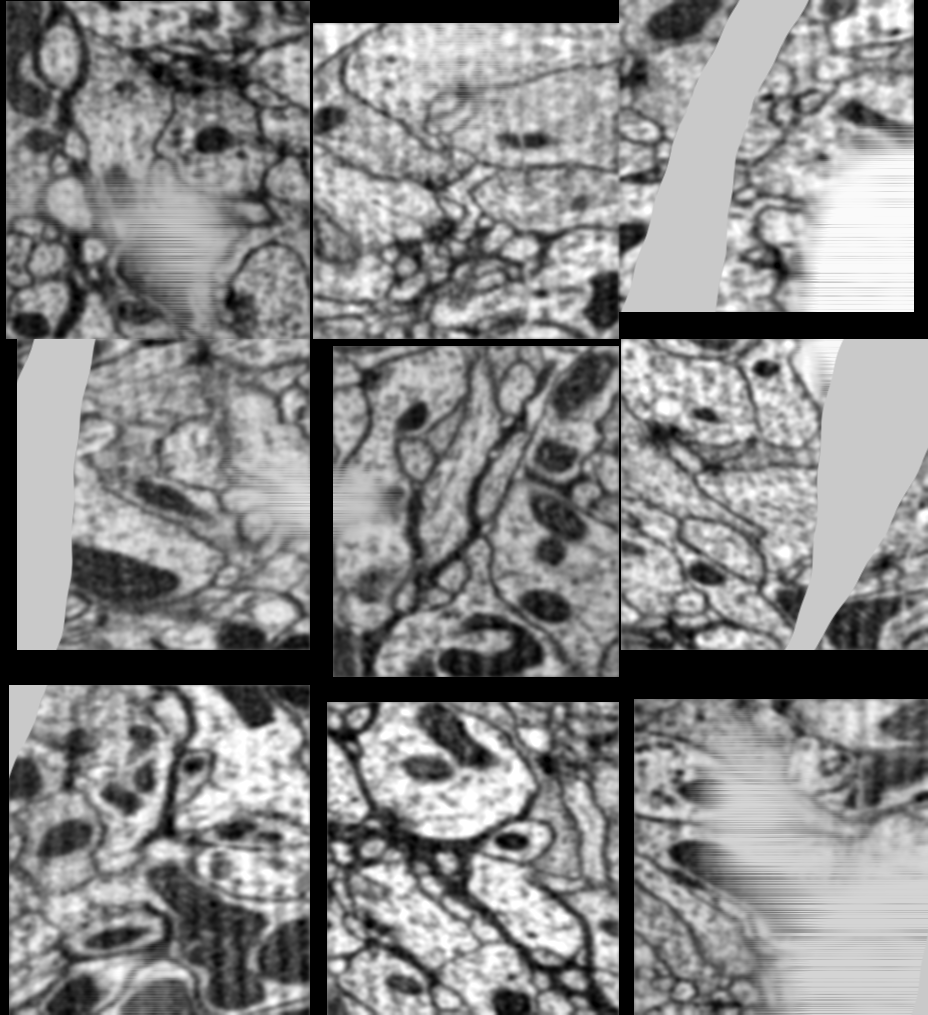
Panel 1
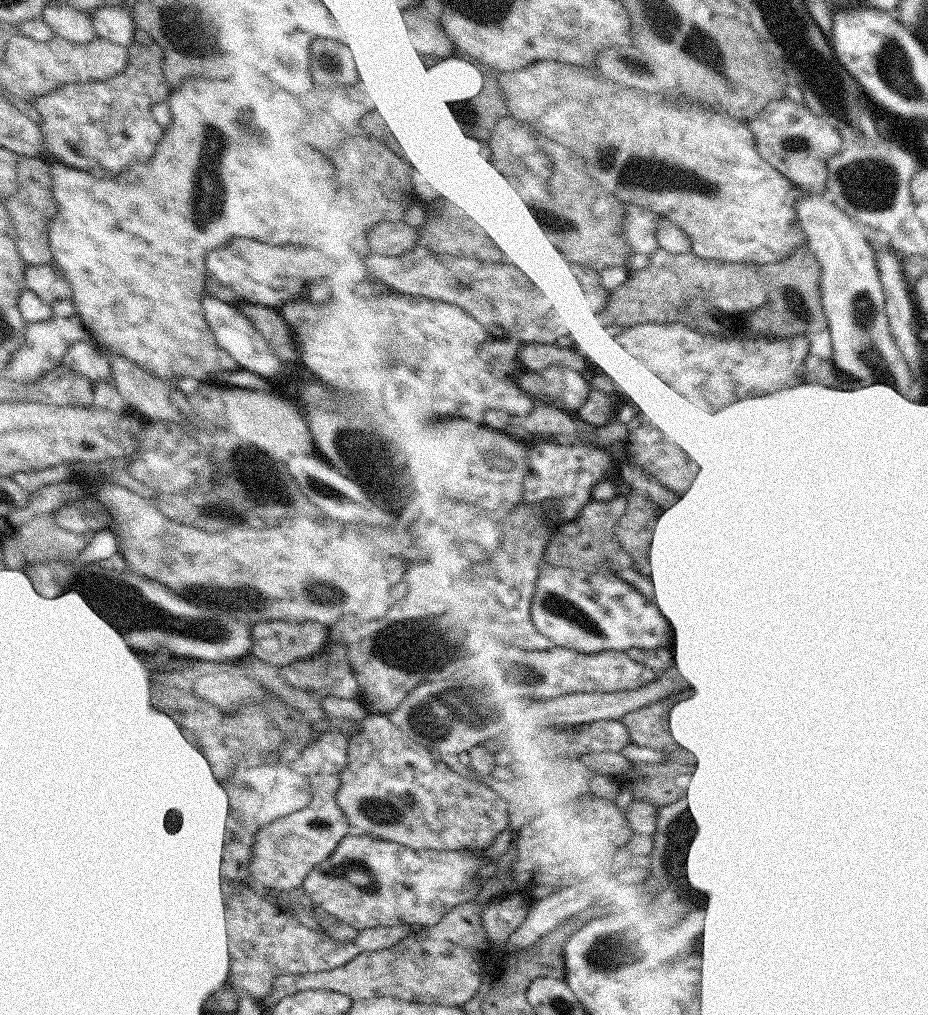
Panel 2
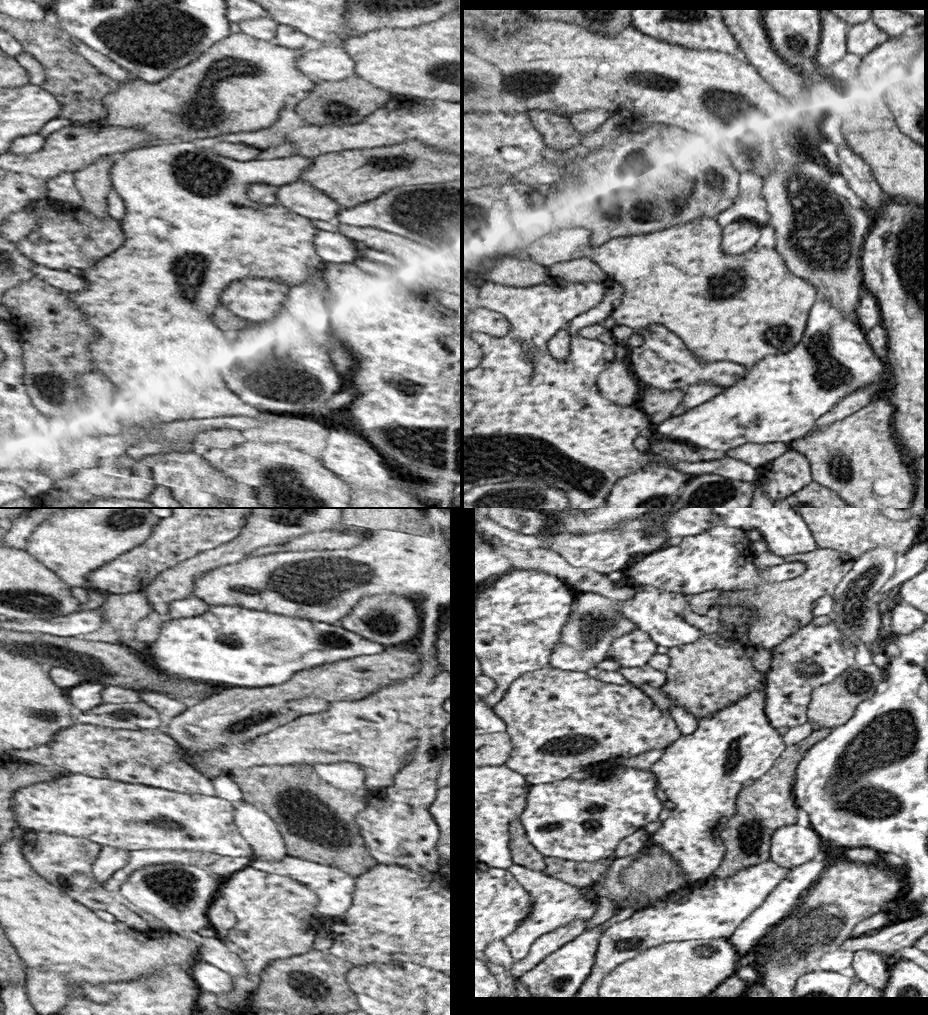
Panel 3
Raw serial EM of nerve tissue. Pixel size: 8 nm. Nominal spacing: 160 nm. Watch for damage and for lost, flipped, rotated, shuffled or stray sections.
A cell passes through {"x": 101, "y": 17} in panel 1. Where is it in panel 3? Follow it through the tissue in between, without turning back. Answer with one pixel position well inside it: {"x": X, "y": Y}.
{"x": 779, "y": 398}

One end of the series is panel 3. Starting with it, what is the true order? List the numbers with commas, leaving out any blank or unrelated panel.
3, 2, 1

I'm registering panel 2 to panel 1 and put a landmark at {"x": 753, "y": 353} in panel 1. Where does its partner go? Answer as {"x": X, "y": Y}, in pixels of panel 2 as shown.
{"x": 338, "y": 808}

